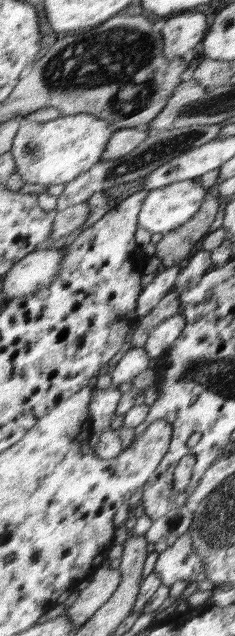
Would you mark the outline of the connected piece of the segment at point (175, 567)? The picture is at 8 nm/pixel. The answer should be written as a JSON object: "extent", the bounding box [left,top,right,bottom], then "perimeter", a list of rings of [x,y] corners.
{"extent":[152,529,204,587],"perimeter":[[[189,529],[155,558],[152,571],[158,573],[161,583],[167,587],[177,581],[189,581],[191,575],[204,571],[200,555],[196,554],[193,547]]]}

